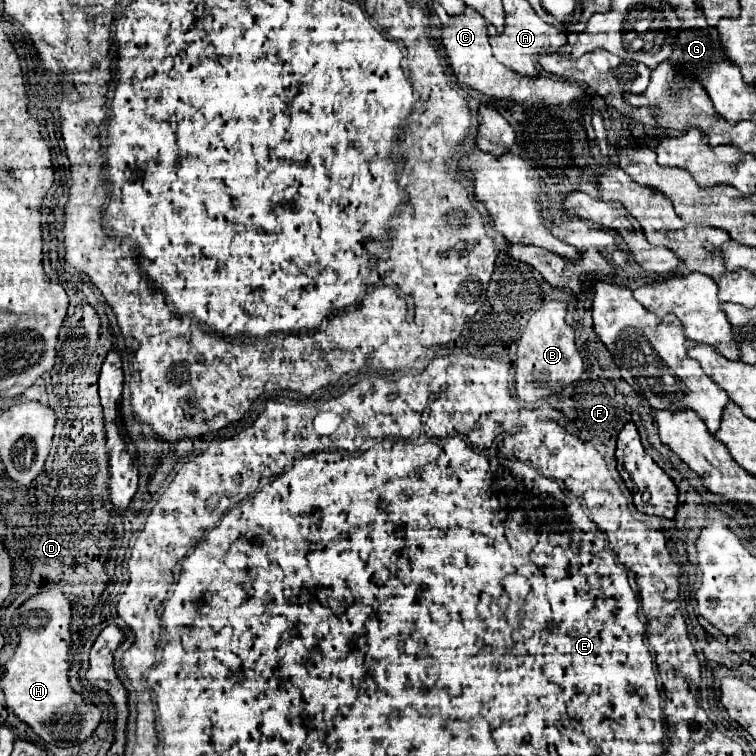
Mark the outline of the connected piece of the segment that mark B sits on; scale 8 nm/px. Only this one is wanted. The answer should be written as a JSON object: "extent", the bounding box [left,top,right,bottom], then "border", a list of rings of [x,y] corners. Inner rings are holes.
{"extent":[516,302,584,402],"border":[[[546,302],[538,312],[532,314],[524,334],[518,340],[518,362],[516,362],[516,394],[524,402],[536,402],[540,398],[560,394],[570,382],[580,380],[584,362],[576,350],[574,330],[566,324],[566,304]]]}

